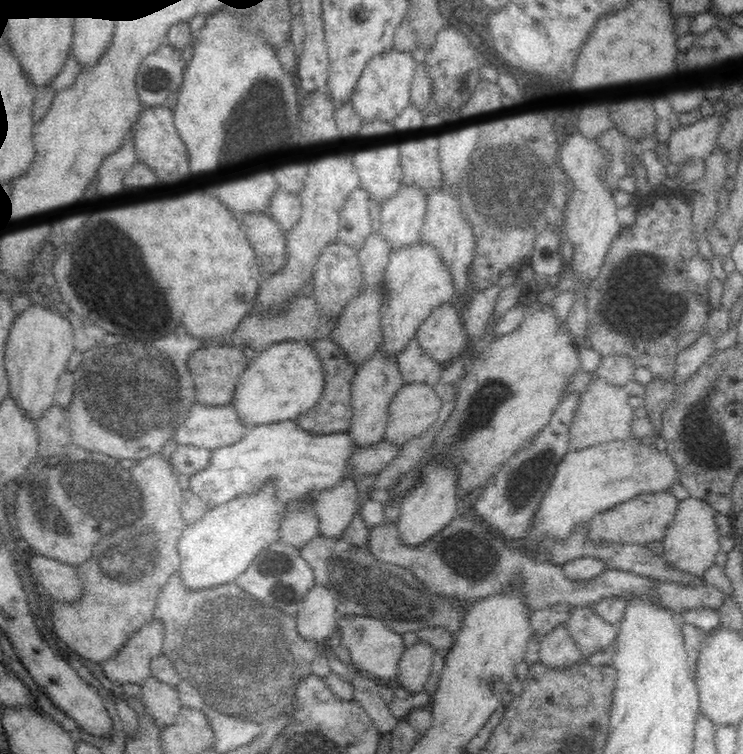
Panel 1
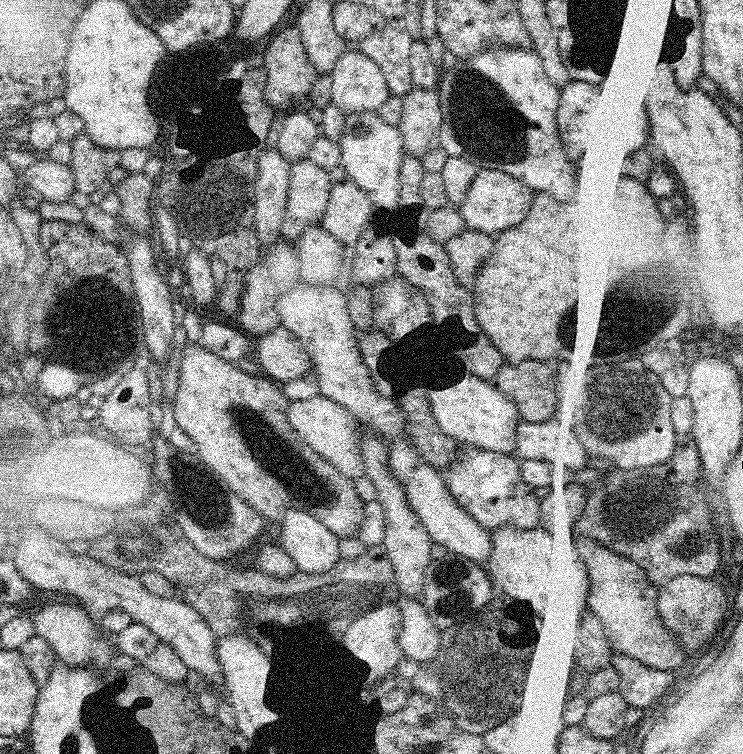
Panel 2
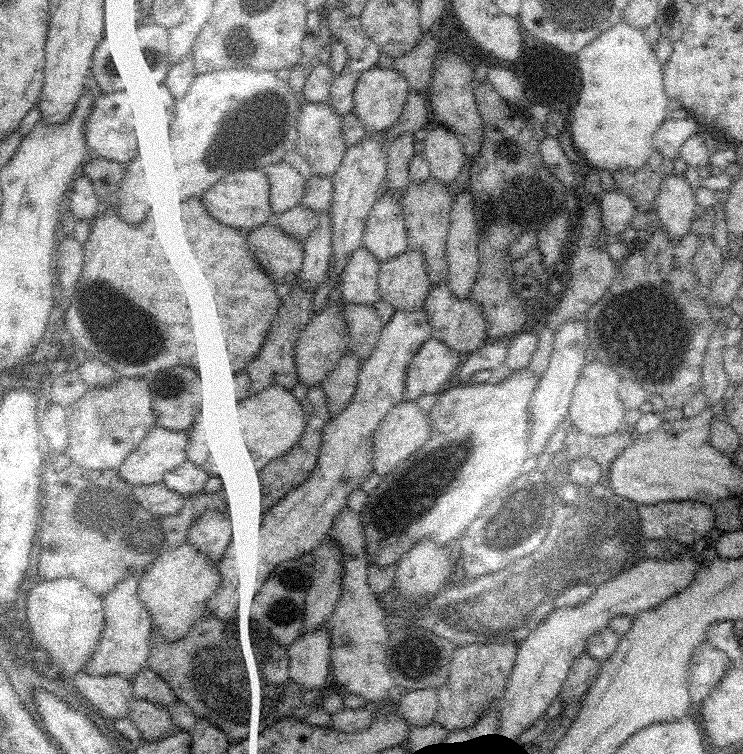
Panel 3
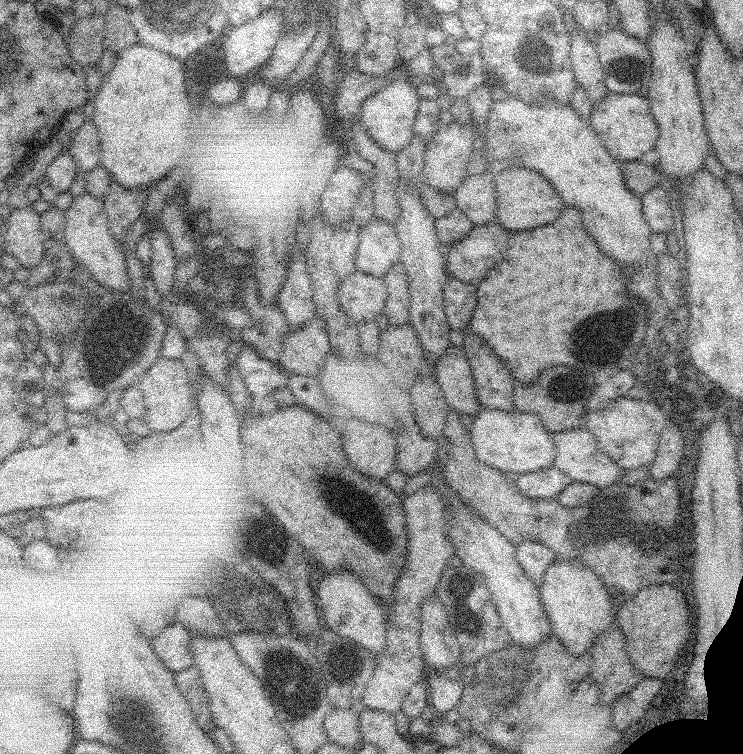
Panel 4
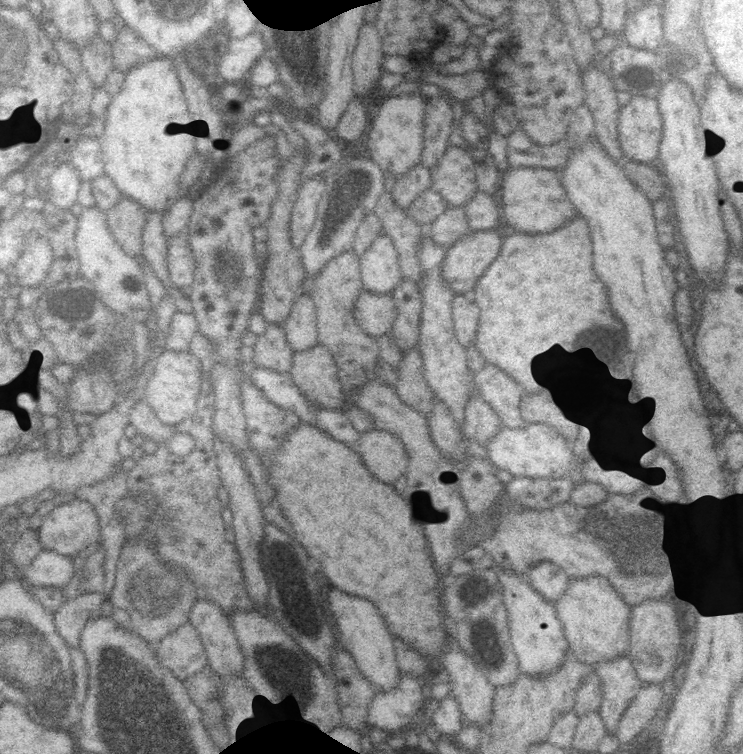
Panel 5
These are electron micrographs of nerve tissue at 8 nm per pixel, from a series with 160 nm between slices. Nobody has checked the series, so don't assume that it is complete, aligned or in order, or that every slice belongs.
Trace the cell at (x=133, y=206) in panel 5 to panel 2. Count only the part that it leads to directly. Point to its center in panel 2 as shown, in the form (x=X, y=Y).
(x=90, y=164)

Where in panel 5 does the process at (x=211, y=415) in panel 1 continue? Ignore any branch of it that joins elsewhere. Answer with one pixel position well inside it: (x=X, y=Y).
(x=616, y=478)

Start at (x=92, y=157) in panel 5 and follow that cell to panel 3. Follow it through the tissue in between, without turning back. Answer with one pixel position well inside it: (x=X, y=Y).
(x=671, y=134)

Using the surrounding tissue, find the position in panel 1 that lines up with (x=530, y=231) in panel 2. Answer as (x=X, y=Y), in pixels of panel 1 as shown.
(x=194, y=208)

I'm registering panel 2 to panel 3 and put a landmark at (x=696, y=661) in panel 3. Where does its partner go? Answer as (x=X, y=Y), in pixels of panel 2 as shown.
(x=51, y=661)

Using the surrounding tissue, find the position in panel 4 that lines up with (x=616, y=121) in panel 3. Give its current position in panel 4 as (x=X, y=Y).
(x=138, y=123)

